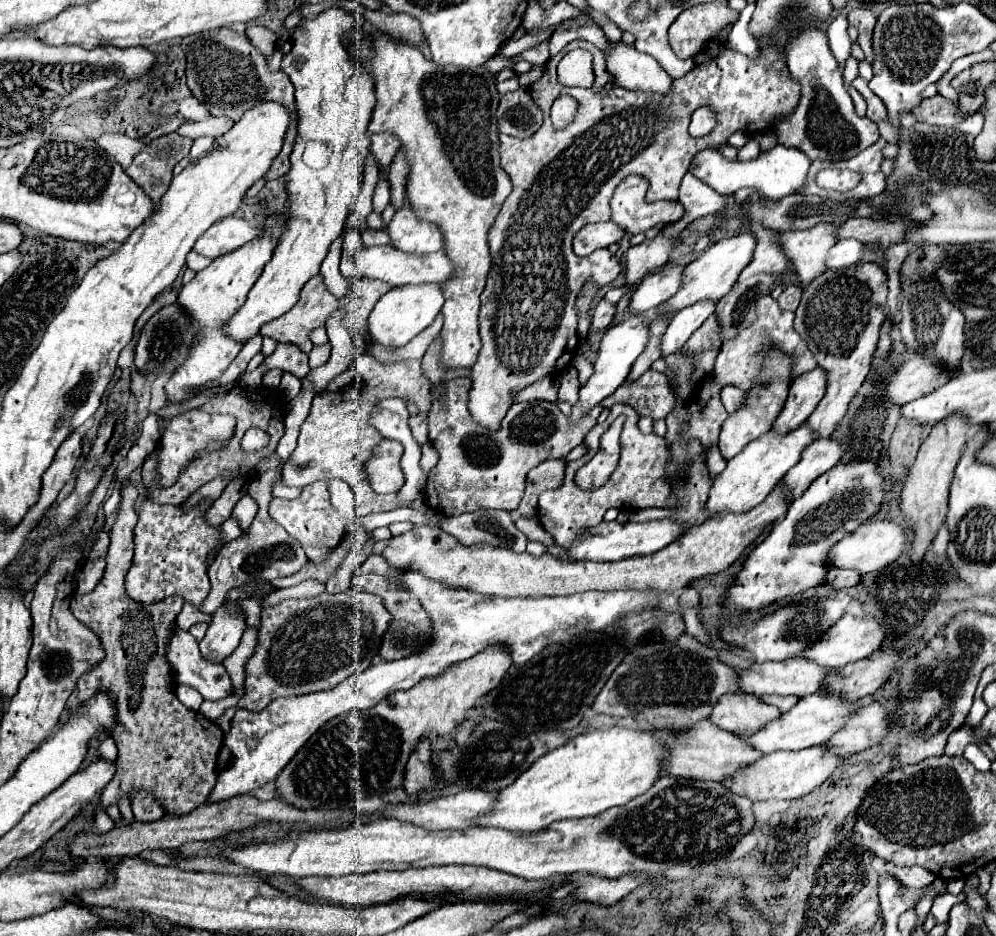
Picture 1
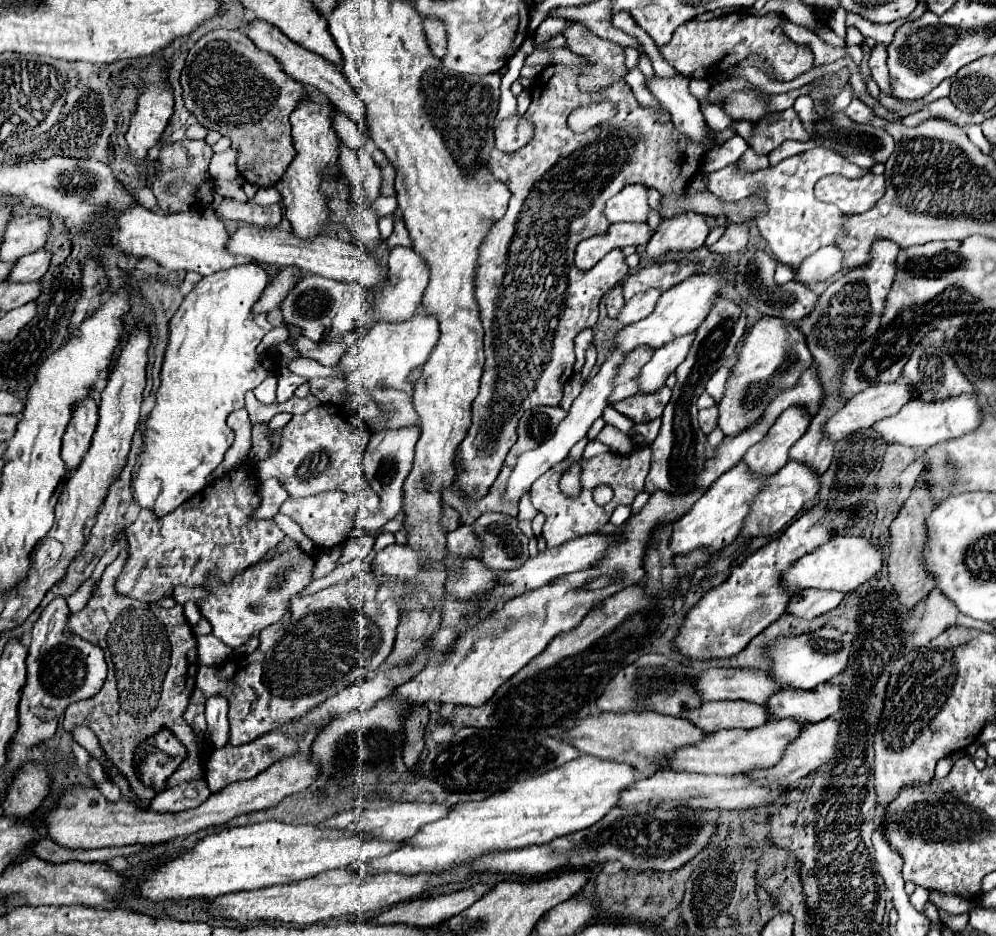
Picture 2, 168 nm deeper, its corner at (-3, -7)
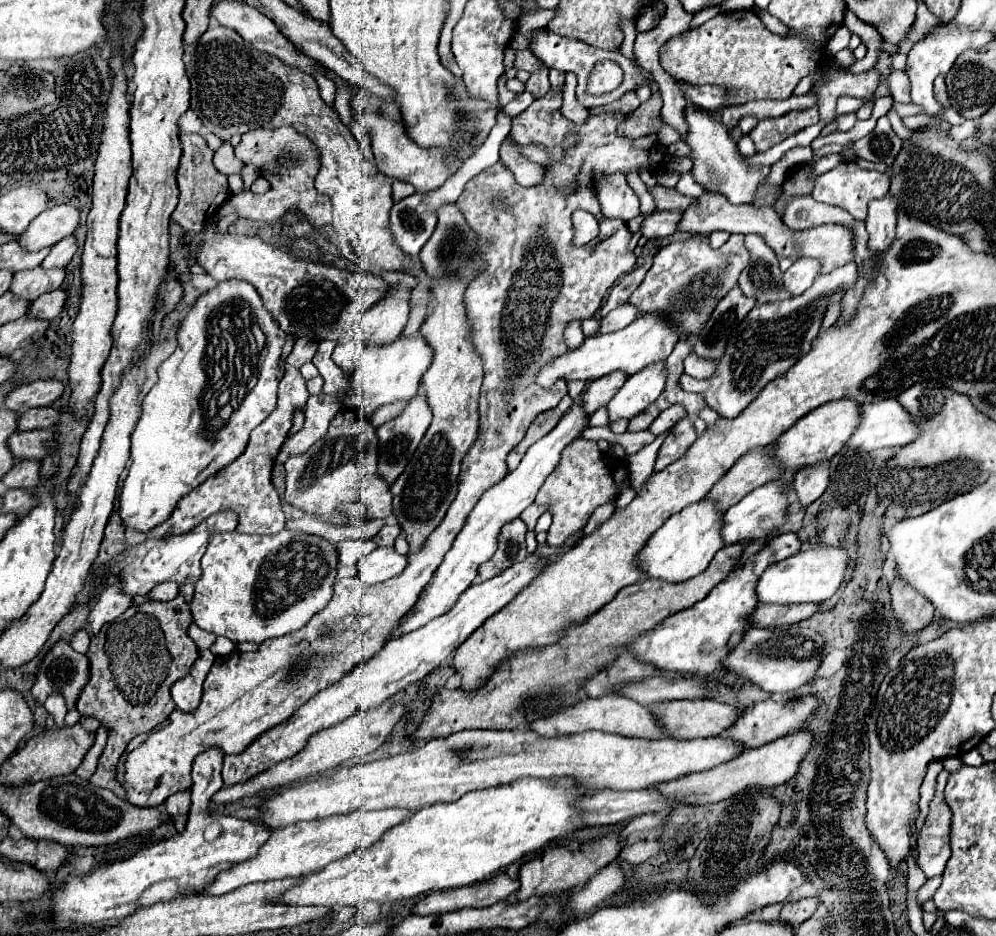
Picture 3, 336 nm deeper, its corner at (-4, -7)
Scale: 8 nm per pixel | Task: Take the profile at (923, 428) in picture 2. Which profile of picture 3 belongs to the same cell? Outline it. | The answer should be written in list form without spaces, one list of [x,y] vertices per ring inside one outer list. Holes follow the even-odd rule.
[[[885,399],[879,403],[863,403],[861,425],[847,441],[853,449],[875,451],[881,447],[903,447],[919,437],[919,423],[911,421],[911,415],[903,411],[897,399]]]

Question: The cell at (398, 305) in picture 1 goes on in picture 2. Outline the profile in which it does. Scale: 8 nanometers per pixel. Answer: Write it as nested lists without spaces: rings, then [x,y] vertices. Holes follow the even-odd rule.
[[[416,315],[414,319],[394,325],[394,323],[378,323],[374,325],[360,341],[360,349],[364,353],[364,365],[360,367],[362,385],[366,389],[376,387],[392,387],[412,395],[412,383],[408,381],[410,373],[424,365],[438,341],[438,323],[430,319],[430,315]]]

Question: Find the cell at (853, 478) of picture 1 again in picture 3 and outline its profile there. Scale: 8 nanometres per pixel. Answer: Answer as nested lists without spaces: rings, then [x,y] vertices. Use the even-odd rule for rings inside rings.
[[[783,533],[783,535],[771,537],[759,553],[749,557],[743,565],[737,565],[727,575],[727,579],[723,579],[703,601],[695,603],[693,607],[689,607],[685,611],[679,611],[679,613],[667,617],[653,631],[637,637],[631,643],[629,651],[639,661],[653,663],[657,669],[711,675],[717,681],[723,681],[725,685],[739,687],[739,683],[743,683],[743,679],[739,679],[739,675],[731,675],[731,671],[727,671],[727,667],[723,667],[723,655],[727,655],[731,651],[731,647],[735,647],[735,643],[739,643],[739,639],[743,637],[743,631],[747,631],[747,627],[751,627],[751,623],[747,623],[747,615],[751,615],[751,611],[755,611],[755,607],[757,607],[755,587],[759,583],[761,573],[769,565],[795,555],[799,549],[801,549],[801,539],[797,537],[797,533]],[[705,641],[711,641],[715,645],[713,653],[709,653],[709,655],[701,653],[701,645]]]

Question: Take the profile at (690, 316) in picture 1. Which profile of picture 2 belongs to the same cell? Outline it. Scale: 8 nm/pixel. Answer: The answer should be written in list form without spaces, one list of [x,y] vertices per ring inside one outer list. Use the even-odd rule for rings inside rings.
[[[694,333],[684,335],[682,339],[676,339],[674,343],[668,343],[666,347],[654,351],[652,359],[642,367],[642,373],[638,377],[638,393],[644,395],[656,393],[666,383],[668,375],[676,371],[682,359],[686,359],[692,341],[694,341]]]

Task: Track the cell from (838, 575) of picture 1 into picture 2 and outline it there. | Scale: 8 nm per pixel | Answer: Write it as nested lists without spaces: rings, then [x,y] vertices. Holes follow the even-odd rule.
[[[806,589],[790,599],[786,613],[802,617],[802,619],[814,619],[814,617],[820,617],[820,615],[832,611],[834,607],[838,607],[842,597],[844,595],[840,591],[810,591],[810,589]]]

